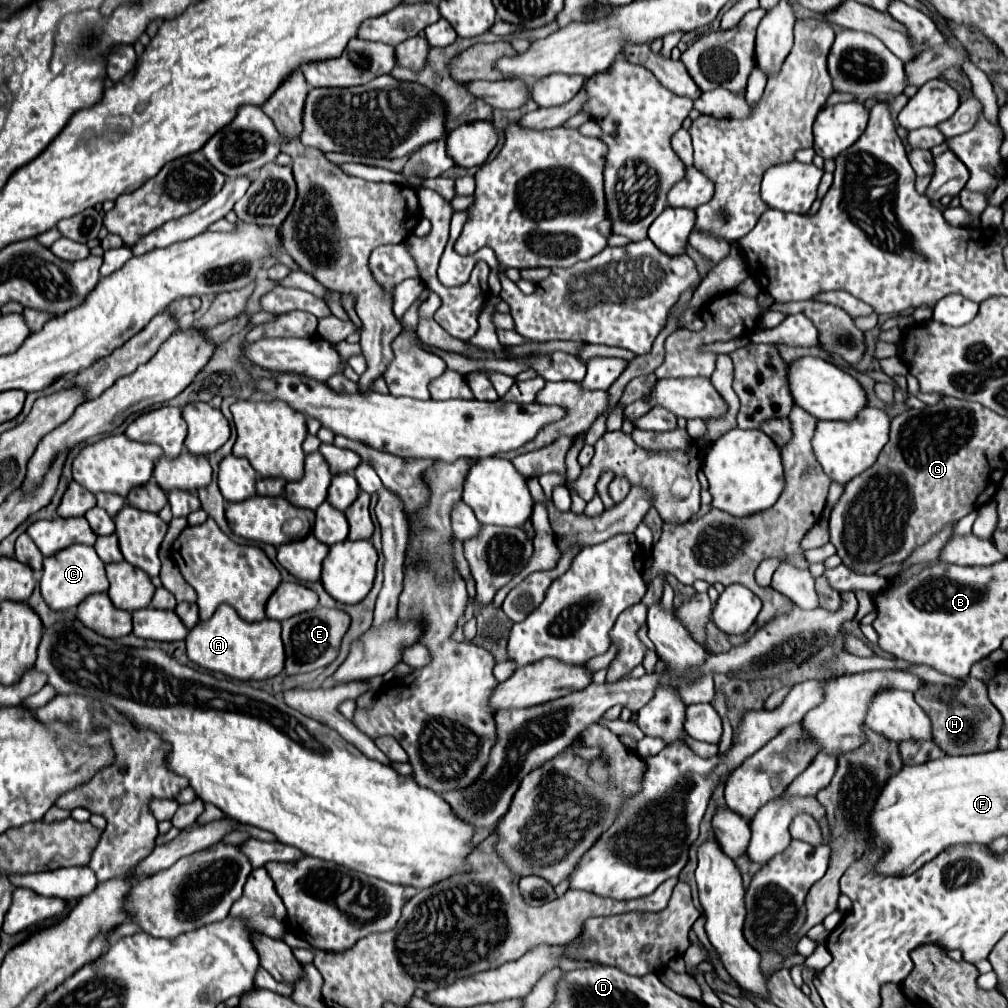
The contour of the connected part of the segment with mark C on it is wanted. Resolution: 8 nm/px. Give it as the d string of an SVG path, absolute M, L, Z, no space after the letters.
M70 545L52 557L44 559L44 575L40 579L40 589L46 605L54 611L64 611L70 607L78 607L88 595L108 591L108 579L104 573L104 563L94 551L94 547L86 545Z

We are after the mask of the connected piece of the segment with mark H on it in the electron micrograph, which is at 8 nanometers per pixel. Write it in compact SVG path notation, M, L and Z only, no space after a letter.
M966 677L962 685L932 685L926 683L914 693L916 703L932 721L932 737L936 745L948 755L986 753L998 747L1002 717L990 703L986 685L980 679Z

